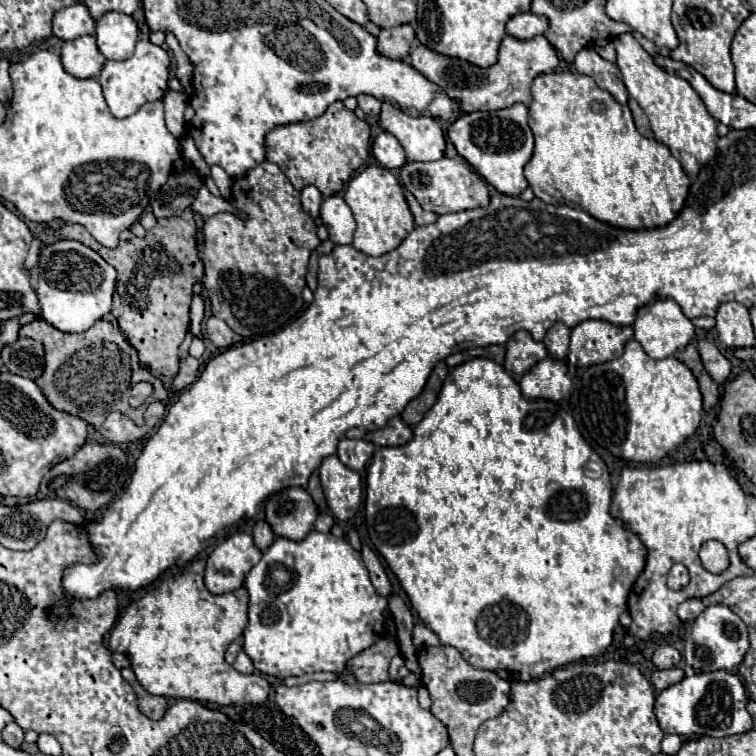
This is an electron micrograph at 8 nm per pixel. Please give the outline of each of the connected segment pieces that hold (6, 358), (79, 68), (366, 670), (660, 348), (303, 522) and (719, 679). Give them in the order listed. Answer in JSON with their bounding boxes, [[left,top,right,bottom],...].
[[1,338,45,380],[61,34,105,78],[347,636,399,682],[633,298,695,360],[265,486,319,540],[655,670,753,736]]

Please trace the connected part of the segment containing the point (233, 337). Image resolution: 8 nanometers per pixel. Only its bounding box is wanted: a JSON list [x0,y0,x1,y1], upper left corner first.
[205,316,241,348]

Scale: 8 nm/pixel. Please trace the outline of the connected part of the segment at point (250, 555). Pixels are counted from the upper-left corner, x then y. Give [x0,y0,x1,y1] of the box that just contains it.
[205,532,261,594]

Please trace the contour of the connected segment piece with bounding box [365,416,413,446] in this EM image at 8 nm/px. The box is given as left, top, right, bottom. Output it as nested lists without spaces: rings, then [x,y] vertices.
[[[399,416],[393,418],[387,428],[369,432],[369,434],[365,436],[365,440],[373,442],[373,444],[377,444],[377,446],[401,446],[401,444],[407,444],[411,438],[413,438],[411,428],[405,426]]]

